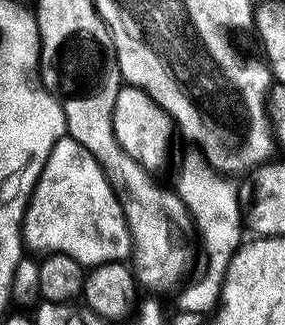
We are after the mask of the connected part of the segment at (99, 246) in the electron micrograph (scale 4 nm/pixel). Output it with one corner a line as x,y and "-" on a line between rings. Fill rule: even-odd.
63,137
56,141
55,147
48,154
47,163
36,181
26,213
22,216
22,238
25,246
41,253
67,255
93,269
103,263
116,263
125,260
131,254
130,230
122,212
122,203
118,193
106,180
102,167
75,139

